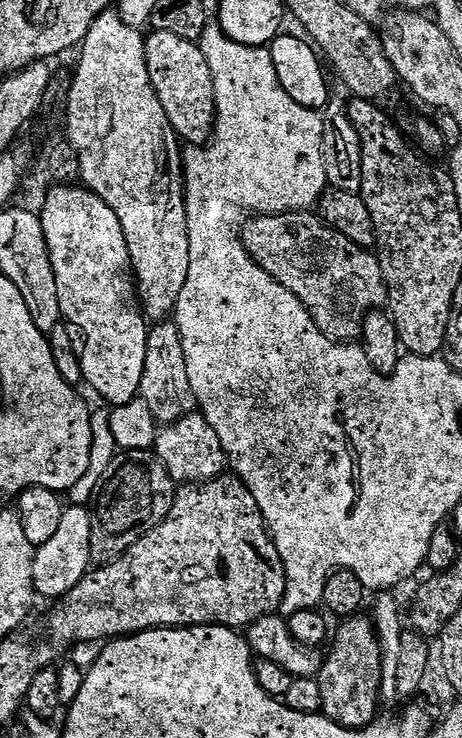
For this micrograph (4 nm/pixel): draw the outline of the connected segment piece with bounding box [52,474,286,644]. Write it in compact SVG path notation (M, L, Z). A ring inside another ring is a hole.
M225 474L201 484L177 487L169 519L149 530L117 560L89 570L82 582L55 605L52 632L58 643L76 644L79 640L107 642L152 628L192 628L195 624L221 624L244 630L258 618L273 615L279 609L285 588L284 567L268 535L258 502L254 502L239 476Z

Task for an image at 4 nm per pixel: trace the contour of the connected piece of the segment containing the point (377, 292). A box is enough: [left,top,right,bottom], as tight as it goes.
[242,210,388,341]

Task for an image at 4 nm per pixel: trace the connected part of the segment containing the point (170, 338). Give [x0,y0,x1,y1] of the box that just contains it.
[139,322,196,425]

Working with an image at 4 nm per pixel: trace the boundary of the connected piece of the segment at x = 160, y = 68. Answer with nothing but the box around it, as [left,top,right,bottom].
[144,31,216,145]

